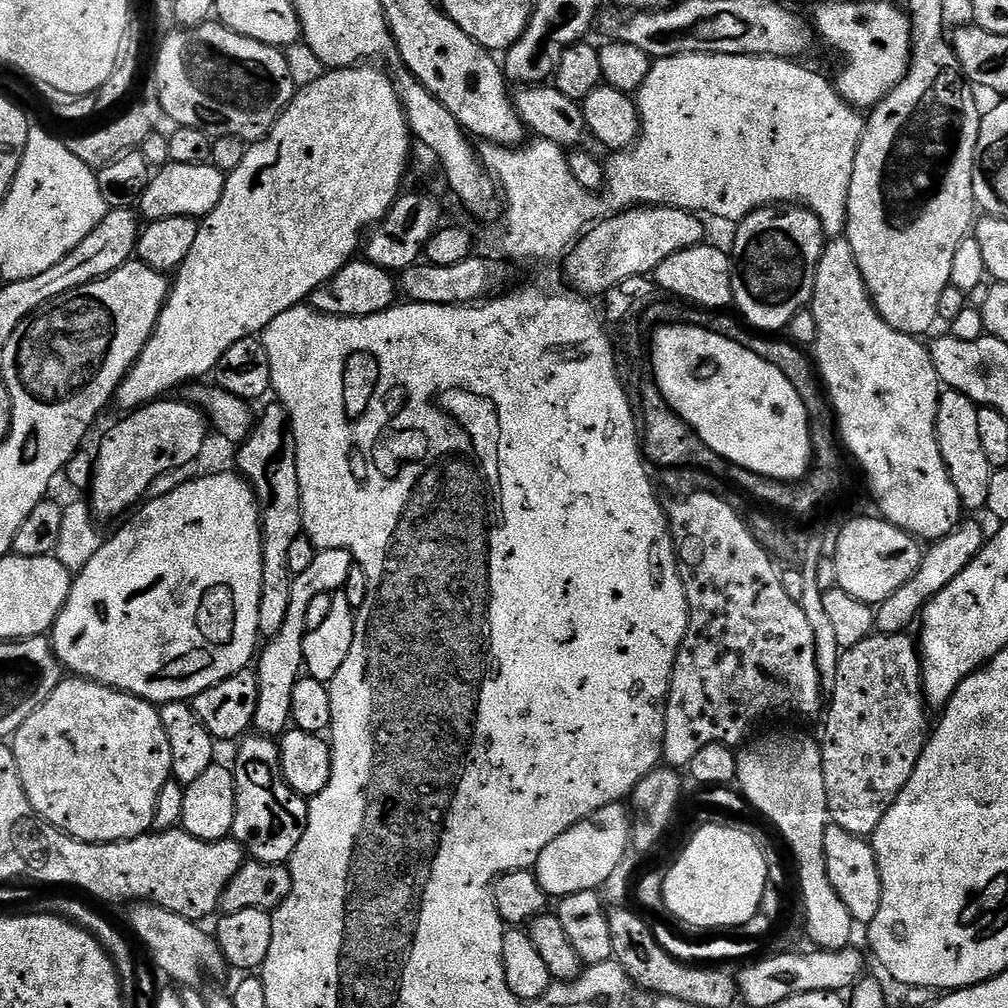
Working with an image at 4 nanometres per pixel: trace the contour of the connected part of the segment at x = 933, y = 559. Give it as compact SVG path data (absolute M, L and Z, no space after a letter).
M967 520L957 524L956 529L943 536L941 540L931 541L923 549L924 557L920 569L908 582L898 586L898 590L894 590L890 598L886 598L878 605L875 609L877 633L904 632L911 624L915 625L924 611L925 604L929 604L939 592L946 590L946 586L950 586L950 582L954 582L954 578L958 578L958 574L962 574L962 570L966 570L966 566L984 549L986 532L984 536L983 530L974 521Z

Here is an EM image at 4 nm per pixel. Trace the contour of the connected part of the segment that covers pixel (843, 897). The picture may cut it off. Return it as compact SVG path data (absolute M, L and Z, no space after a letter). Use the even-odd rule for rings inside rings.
M829 823L824 835L824 853L830 882L853 921L861 926L872 924L882 902L882 878L878 874L878 862L871 843L863 836L855 836L850 834L850 830L842 830L842 826Z

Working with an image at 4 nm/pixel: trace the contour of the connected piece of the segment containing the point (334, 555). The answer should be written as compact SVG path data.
M321 548L317 551L314 562L302 574L292 581L290 590L290 607L286 609L286 622L282 622L282 630L267 641L268 644L259 649L258 659L254 664L256 681L258 682L258 710L254 710L254 728L261 736L279 738L288 731L292 719L290 710L290 694L294 694L294 686L302 679L304 666L304 615L313 598L318 594L341 591L350 578L350 570L354 567L352 555L346 550L330 550Z

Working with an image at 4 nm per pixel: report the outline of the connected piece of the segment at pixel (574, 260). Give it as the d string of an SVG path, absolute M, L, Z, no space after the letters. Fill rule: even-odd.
M637 206L592 225L563 257L571 287L585 298L600 298L626 278L655 273L666 258L705 243L705 221L695 212L663 206Z

